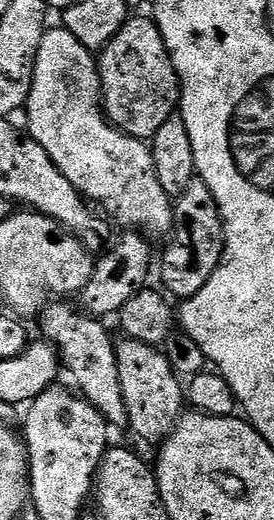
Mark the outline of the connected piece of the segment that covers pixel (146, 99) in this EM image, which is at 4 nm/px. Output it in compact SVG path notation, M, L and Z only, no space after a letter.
M134 18L127 19L124 27L115 34L109 42L106 43L105 48L101 49L100 55L97 57L98 73L100 74L100 82L102 83L102 110L106 114L106 119L114 125L115 128L122 132L127 132L130 136L135 136L137 140L144 140L147 142L153 141L156 130L160 130L160 126L164 126L164 122L168 122L170 116L175 115L176 109L180 104L180 85L178 82L178 72L174 68L172 58L166 49L164 38L160 34L158 25L154 23L153 19L146 18L146 20L134 20Z

